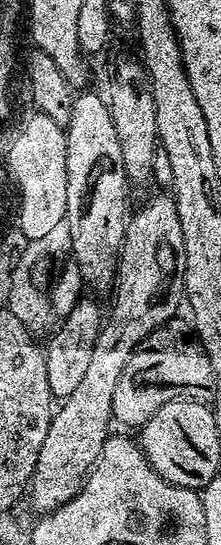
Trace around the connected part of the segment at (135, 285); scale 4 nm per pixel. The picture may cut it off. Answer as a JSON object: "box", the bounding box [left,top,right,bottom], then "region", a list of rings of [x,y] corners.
{"box":[28,196,186,515],"region":[[[173,196],[150,197],[138,210],[133,210],[132,216],[126,223],[126,234],[122,240],[122,249],[118,253],[118,272],[116,284],[113,286],[114,306],[105,318],[102,330],[98,333],[96,343],[92,347],[92,360],[88,362],[88,372],[84,379],[61,402],[62,405],[53,410],[48,436],[40,447],[40,455],[36,458],[34,474],[28,486],[28,501],[35,509],[35,514],[45,515],[54,509],[59,509],[68,503],[82,489],[86,476],[90,474],[98,461],[100,451],[106,438],[111,436],[114,412],[112,411],[112,395],[116,395],[116,383],[120,383],[120,371],[128,363],[128,359],[136,352],[138,345],[152,331],[156,331],[167,321],[173,321],[179,316],[178,304],[184,301],[184,275],[186,260],[184,259],[184,231],[180,228],[180,215],[176,211]]]}

